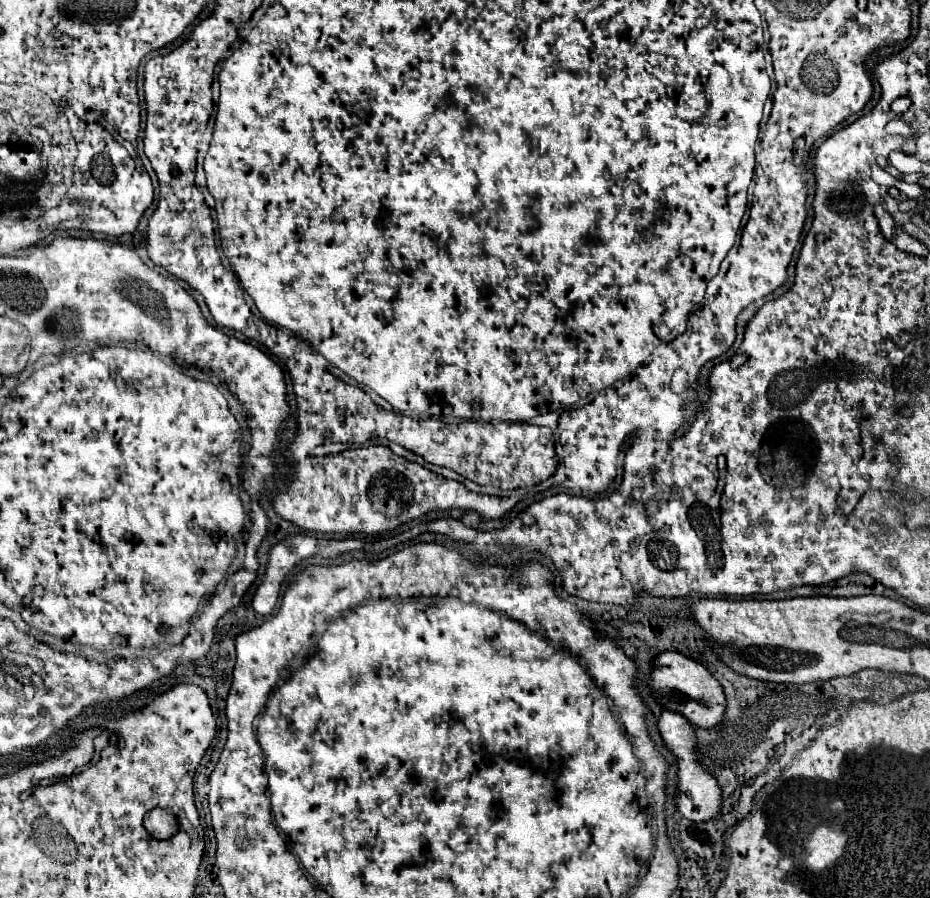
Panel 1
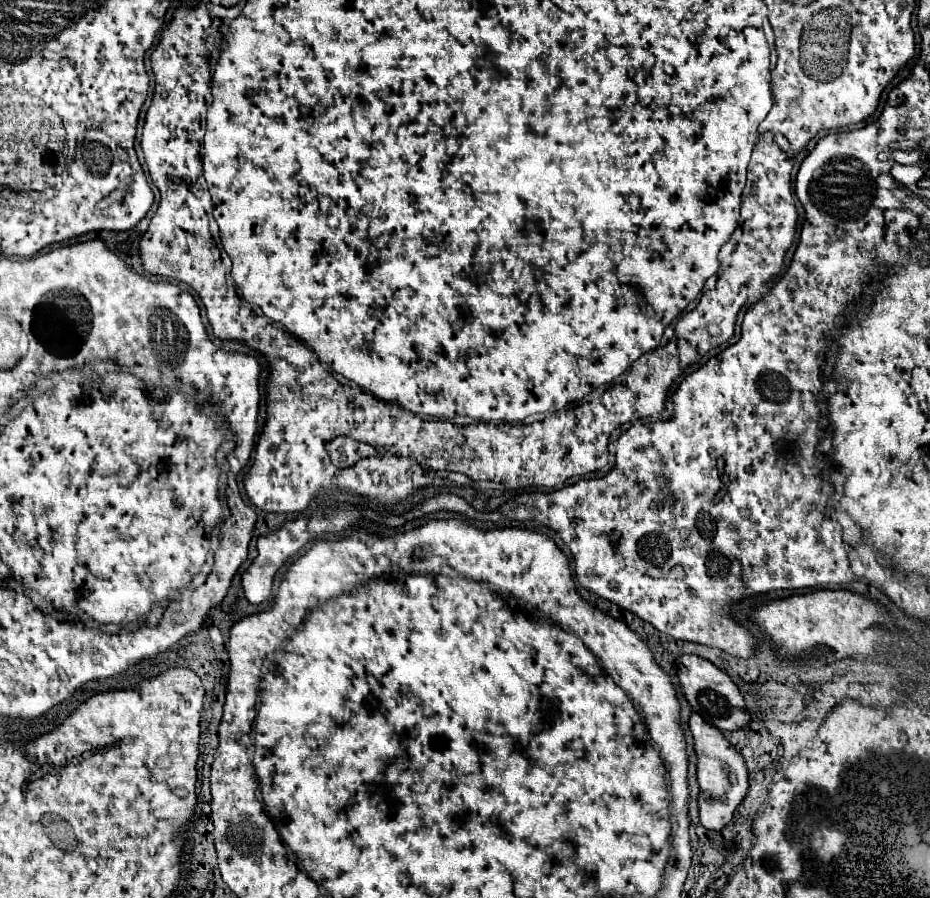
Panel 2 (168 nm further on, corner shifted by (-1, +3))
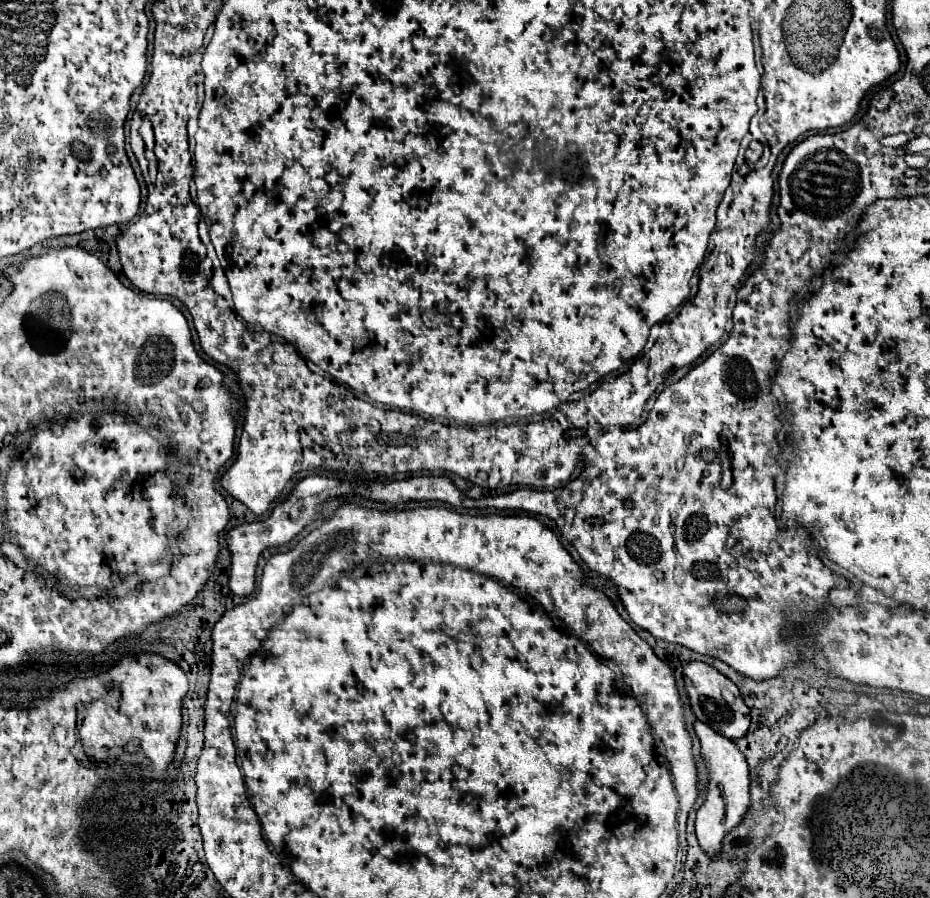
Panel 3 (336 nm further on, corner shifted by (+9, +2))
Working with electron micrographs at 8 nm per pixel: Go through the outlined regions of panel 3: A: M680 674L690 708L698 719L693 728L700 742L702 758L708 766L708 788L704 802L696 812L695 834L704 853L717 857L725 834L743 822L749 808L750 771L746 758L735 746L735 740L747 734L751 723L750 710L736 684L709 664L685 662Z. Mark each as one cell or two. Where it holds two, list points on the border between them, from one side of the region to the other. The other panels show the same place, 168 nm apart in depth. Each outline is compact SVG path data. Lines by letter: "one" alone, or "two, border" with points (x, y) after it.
A: two, border (698, 721), (703, 721), (712, 729), (734, 741)

